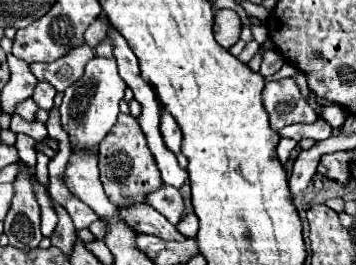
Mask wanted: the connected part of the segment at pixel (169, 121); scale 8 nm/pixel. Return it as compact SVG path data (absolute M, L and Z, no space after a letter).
M167 110L161 112L161 134L167 148L173 154L177 154L181 150L181 132L179 132L179 126L175 124L175 118Z

